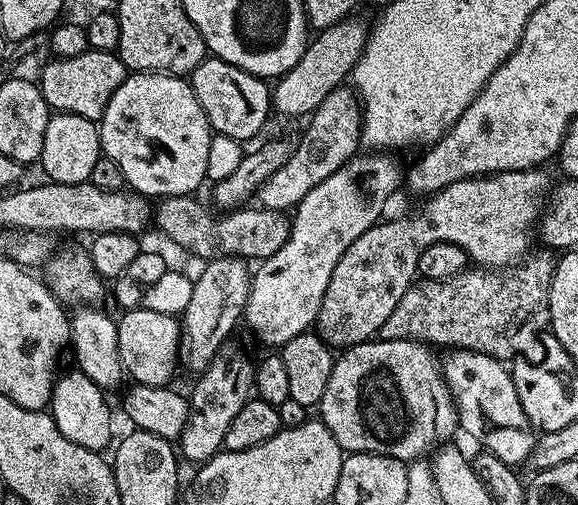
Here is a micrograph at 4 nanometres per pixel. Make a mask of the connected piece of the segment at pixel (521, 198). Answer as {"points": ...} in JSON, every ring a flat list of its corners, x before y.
{"points":[[544,169,500,171,497,175,482,175,446,185,446,189,423,200,424,208,420,215,412,215,409,219,392,219,389,223,375,223,366,229,366,233,362,233,362,237,358,237,358,241,354,241,354,245,350,245,350,249,346,249,346,253,342,253,338,265,334,265,330,285,326,285,323,318,328,318,332,323,340,323,345,337,352,343,371,340,382,329,386,317,394,313,394,305,402,301,402,293,412,287,418,275,418,257,422,257,422,253,426,253,426,249,435,243,458,245,480,269,508,269,519,264,529,254,528,246,532,243,532,235,534,239,534,232,549,199,548,175]]}

